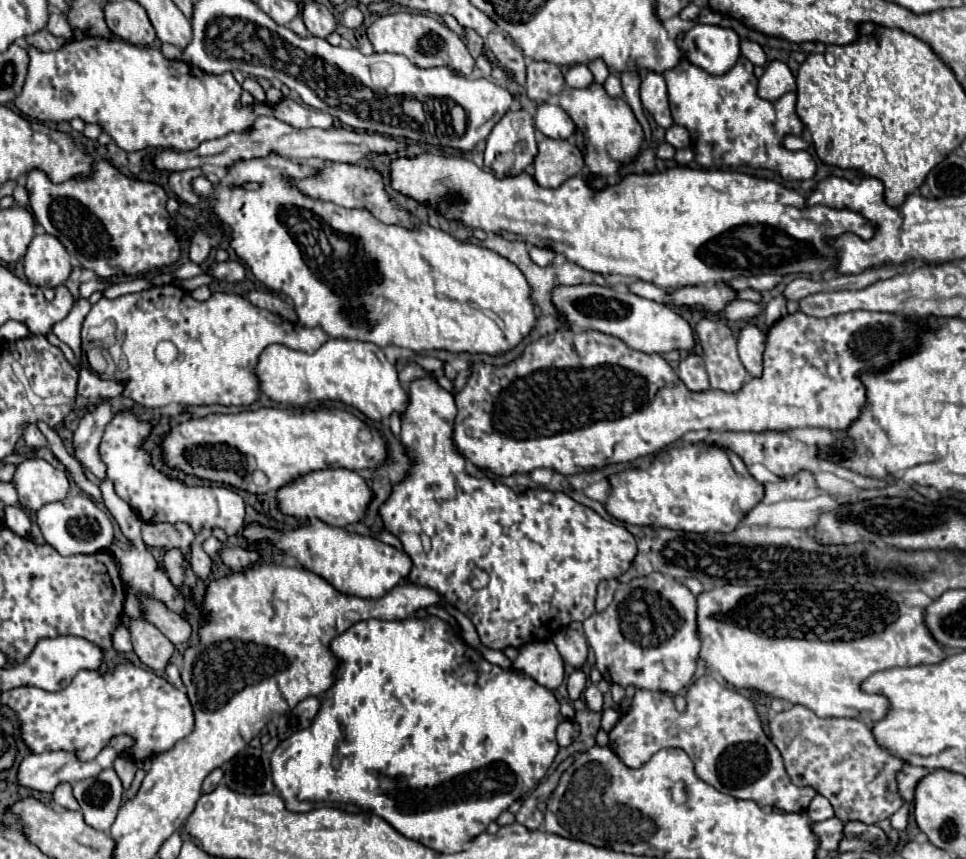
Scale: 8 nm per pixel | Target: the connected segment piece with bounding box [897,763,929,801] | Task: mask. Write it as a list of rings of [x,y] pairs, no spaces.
[[[905,763],[901,773],[897,775],[897,781],[899,781],[899,793],[905,801],[913,801],[915,799],[915,785],[929,773],[929,769],[925,767],[915,767],[915,765],[909,765]]]

